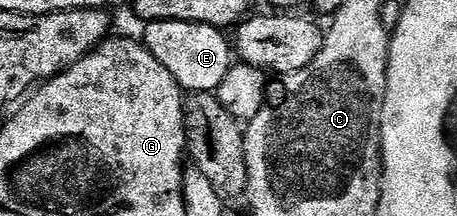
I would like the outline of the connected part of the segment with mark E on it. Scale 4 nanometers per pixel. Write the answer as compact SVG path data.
M150 21L145 26L143 44L159 63L170 71L184 92L213 93L233 66L233 47L218 26L193 24L190 21Z

